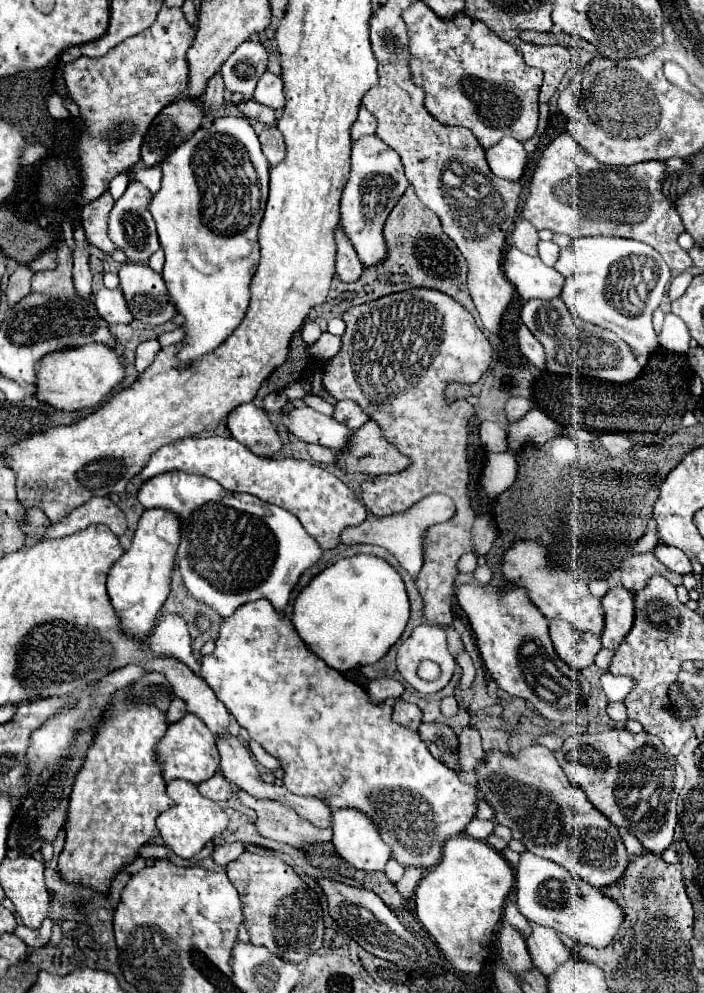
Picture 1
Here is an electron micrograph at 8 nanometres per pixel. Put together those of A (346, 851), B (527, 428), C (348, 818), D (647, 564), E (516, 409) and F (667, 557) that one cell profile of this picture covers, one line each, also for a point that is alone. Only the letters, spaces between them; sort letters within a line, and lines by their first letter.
A C
B
D
E
F

